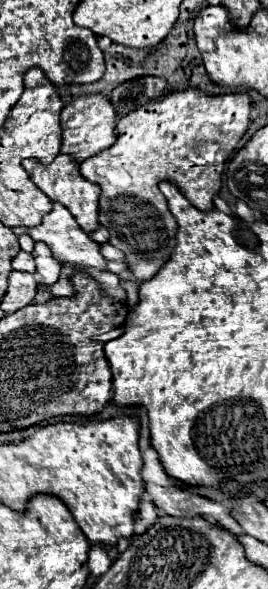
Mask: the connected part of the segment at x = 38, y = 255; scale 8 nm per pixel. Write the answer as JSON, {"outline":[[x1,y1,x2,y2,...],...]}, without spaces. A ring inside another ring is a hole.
{"outline":[[35,242,35,250,33,250,33,258,37,264,37,274,41,278,43,284,55,284,59,278,59,262,51,256,51,250,47,248,47,244]]}

